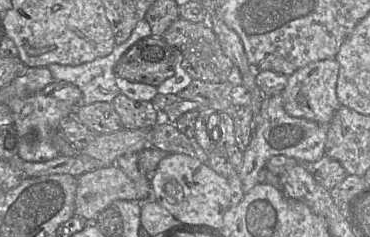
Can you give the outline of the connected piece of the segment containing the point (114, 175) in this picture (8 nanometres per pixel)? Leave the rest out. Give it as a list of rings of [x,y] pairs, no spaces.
[[[115,164],[77,177],[75,215],[93,219],[117,200],[138,200],[135,183]]]

